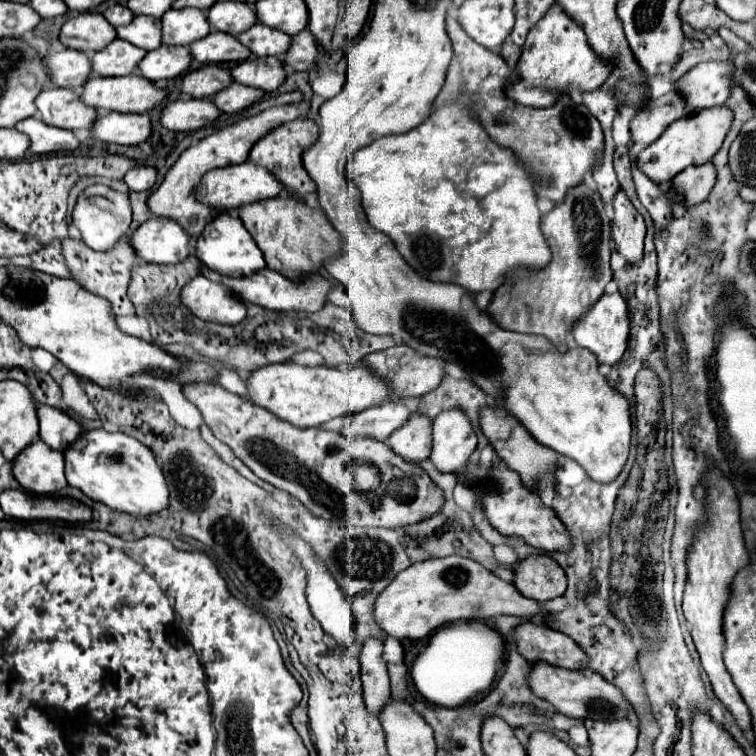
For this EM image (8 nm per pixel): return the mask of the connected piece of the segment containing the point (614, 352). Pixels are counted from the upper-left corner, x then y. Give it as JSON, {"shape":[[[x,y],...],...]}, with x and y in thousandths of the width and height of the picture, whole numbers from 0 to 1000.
{"shape":[[[819,385],[811,390],[798,388],[795,396],[758,430],[755,443],[766,459],[784,464],[792,480],[813,483],[829,462],[829,446],[832,446],[832,411],[821,388]]]}

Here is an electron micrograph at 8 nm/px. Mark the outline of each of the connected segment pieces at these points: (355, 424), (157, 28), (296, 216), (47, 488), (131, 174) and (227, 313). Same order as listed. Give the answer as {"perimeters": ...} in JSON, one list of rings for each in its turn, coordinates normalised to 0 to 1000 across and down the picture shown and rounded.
{"perimeters":[[[[509,533],[504,538],[488,538],[475,546],[462,546],[451,573],[462,581],[467,578],[491,578],[509,583],[522,567],[538,560],[544,544],[533,533]]],[[[184,20],[173,28],[173,33],[155,38],[155,46],[192,67],[202,67],[213,60],[213,25]]],[[[388,261],[351,263],[343,269],[321,271],[316,274],[316,287],[321,298],[335,308],[343,329],[351,337],[353,353],[364,356],[385,372],[398,369],[406,361],[422,361],[427,348],[435,340],[443,340],[454,327],[451,308],[435,295],[430,282],[411,276]]],[[[54,581],[36,589],[17,610],[17,628],[25,642],[46,655],[70,655],[89,644],[83,599],[62,591]]],[[[197,218],[176,221],[165,231],[165,242],[171,245],[173,253],[194,253],[205,245],[205,239],[208,239],[208,224]]],[[[269,364],[255,366],[242,380],[239,398],[258,419],[279,427],[313,430],[327,417],[327,403],[316,393],[303,390],[295,377],[284,377]]]]}

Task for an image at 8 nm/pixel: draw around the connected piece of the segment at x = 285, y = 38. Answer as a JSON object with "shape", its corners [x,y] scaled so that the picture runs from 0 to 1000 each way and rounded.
{"shape":[[[335,33],[324,44],[313,49],[321,60],[327,60],[340,75],[348,73],[377,73],[380,65],[385,62],[385,46],[369,44],[366,38],[358,38],[353,33]]]}

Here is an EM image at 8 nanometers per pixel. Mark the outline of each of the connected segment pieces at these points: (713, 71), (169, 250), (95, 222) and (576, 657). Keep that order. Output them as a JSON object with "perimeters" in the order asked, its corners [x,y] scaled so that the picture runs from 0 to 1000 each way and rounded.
{"perimeters":[[[[962,81],[956,86],[951,86],[951,83],[927,83],[927,86],[917,89],[914,94],[909,94],[898,107],[893,107],[890,115],[903,128],[909,149],[914,149],[914,147],[956,139],[956,134],[967,123],[967,110],[970,110],[967,107],[967,81]]],[[[200,287],[173,311],[171,319],[184,343],[213,351],[247,343],[253,311],[226,290]]],[[[128,245],[128,247],[115,247],[99,271],[97,279],[97,298],[107,306],[107,316],[112,324],[118,324],[126,332],[147,329],[152,319],[171,303],[173,298],[173,271],[171,271],[171,258],[157,255],[142,245]]],[[[692,824],[681,832],[681,848],[687,864],[700,874],[721,874],[745,885],[774,885],[779,877],[776,864],[758,845],[724,827]]]]}

